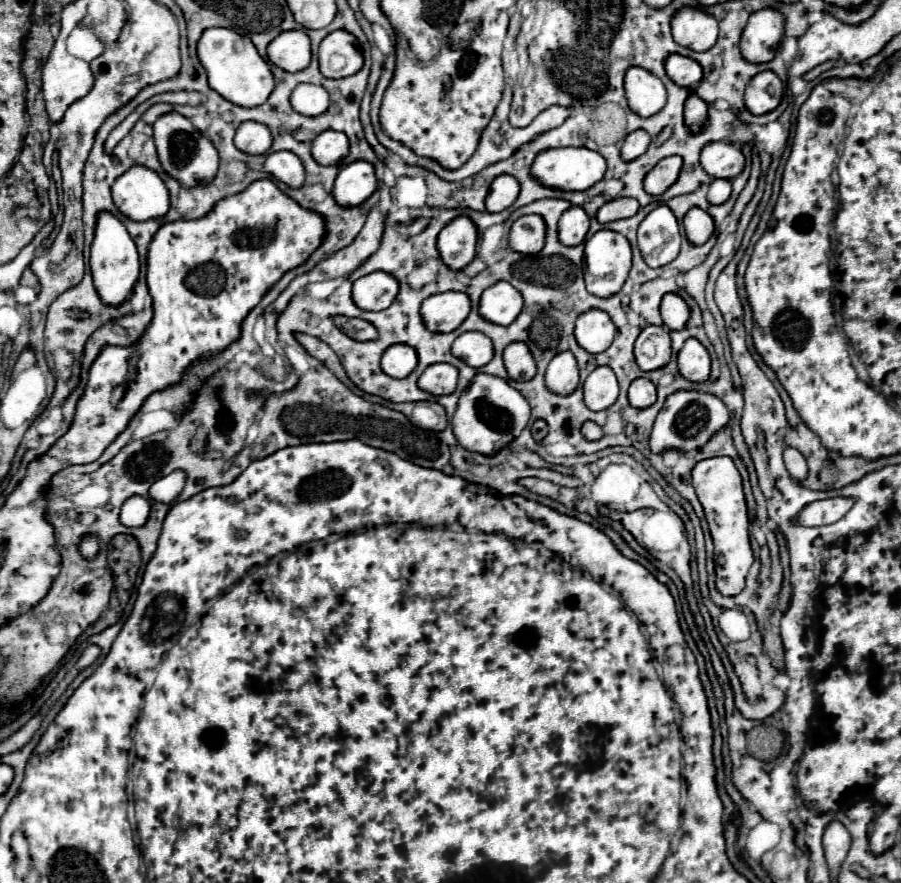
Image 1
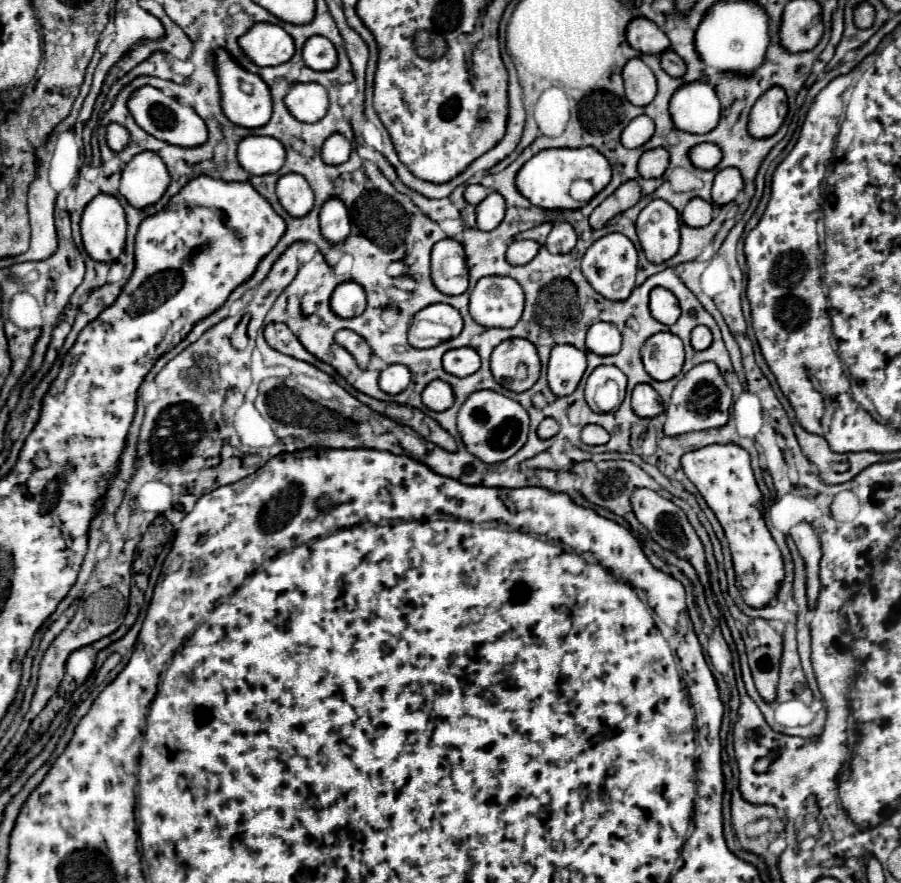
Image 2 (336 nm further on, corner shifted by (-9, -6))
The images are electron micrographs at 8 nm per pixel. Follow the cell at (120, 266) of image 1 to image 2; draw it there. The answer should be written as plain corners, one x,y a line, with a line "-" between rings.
110,194
94,196
80,220
84,250
92,260
112,262
126,242
126,216
120,202

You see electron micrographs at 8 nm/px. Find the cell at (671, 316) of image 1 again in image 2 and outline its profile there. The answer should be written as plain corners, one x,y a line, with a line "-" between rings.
660,286
650,292
650,312
658,322
666,326
674,324
680,318
680,306
676,296
670,290

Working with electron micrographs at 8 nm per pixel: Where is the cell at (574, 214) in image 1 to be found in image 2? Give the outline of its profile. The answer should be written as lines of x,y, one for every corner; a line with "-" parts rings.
554,222
550,236
546,238
546,248
552,254
568,254
576,246
576,232
568,222

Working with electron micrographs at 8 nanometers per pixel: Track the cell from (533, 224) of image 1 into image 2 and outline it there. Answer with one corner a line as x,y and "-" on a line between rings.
516,240
508,246
506,250
506,260
512,264
512,266
522,266
522,264
528,264
538,252
538,244
534,240

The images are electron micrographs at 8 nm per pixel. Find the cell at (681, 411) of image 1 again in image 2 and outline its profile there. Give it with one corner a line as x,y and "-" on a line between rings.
714,362
696,364
674,388
670,404
666,408
664,434
678,436
694,430
718,428
728,422
728,408
732,404
732,390
728,388
720,368

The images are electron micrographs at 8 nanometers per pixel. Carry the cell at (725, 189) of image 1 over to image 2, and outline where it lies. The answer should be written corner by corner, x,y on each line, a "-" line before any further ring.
724,168
716,174
714,178
714,186
712,186
712,200
722,206
722,204
728,204
732,202
740,190
744,188
744,182
742,182
742,174
740,170
736,168

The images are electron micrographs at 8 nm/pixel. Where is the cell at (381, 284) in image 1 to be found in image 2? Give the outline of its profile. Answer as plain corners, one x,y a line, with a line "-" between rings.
356,282
338,284
330,296
330,310
338,318
360,316
364,312
364,306
366,306
364,290
360,290
360,286
356,286

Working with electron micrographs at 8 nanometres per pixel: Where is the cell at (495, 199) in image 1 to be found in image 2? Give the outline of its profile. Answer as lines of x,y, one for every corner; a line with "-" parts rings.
490,192
478,206
476,206
476,228
478,230
494,230
504,218
504,198
500,194

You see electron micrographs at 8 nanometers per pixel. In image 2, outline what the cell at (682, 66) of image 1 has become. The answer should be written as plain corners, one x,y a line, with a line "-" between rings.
638,16
626,28
628,44
642,54
660,54
668,48
666,34
648,18

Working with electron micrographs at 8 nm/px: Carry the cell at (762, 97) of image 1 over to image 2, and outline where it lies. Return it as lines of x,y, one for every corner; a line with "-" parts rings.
772,88
758,98
750,112
748,132
754,138
768,138
778,132
786,116
786,94
782,88

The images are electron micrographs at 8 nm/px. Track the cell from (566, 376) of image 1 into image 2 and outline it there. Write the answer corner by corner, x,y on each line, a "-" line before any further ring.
558,344
548,360
548,386
556,396
568,396
576,390
586,370
586,354
572,344

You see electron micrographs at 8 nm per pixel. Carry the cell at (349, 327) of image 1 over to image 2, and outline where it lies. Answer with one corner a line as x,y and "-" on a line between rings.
338,330
336,336
334,336
334,342
340,344
342,348
346,348
354,356
354,360
356,360
356,364
360,368
368,366
368,360
372,358
370,346
356,332
352,332
352,330

